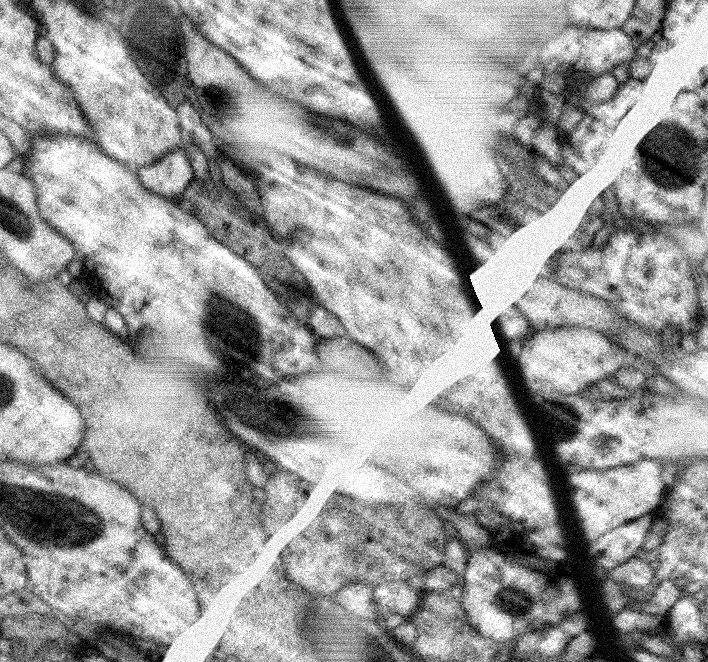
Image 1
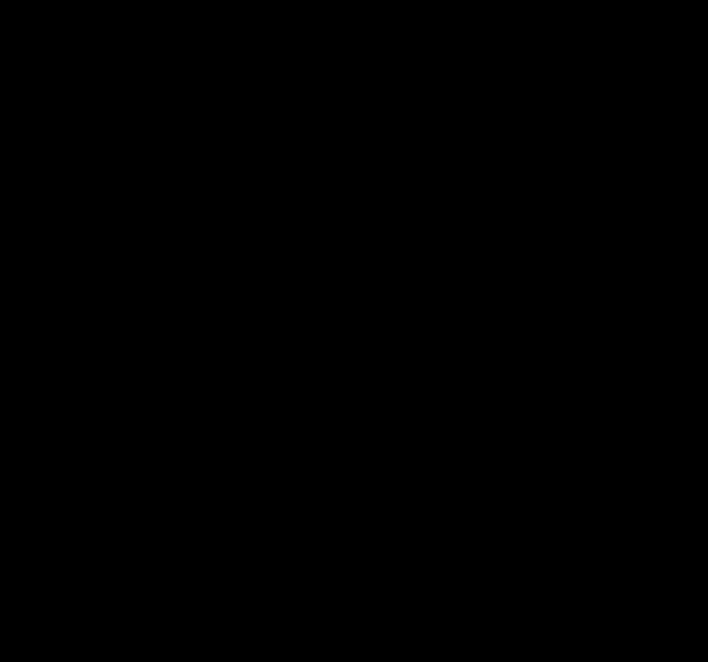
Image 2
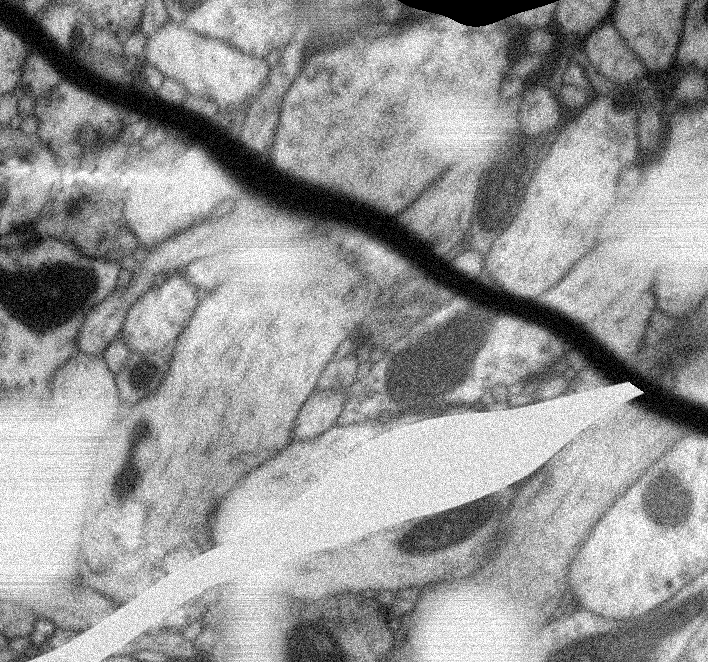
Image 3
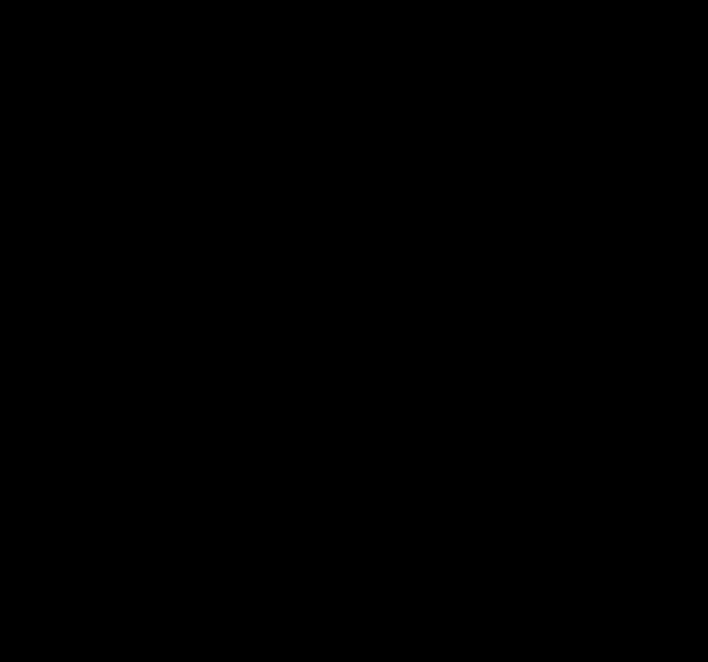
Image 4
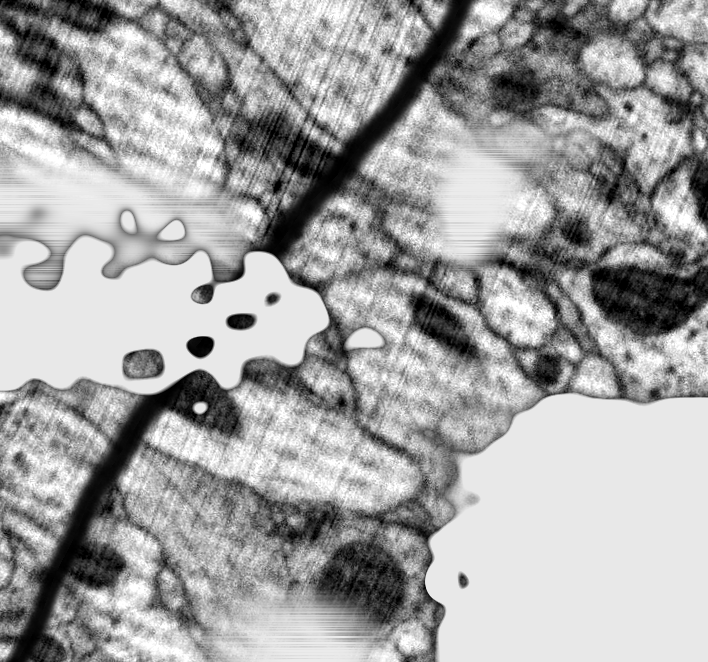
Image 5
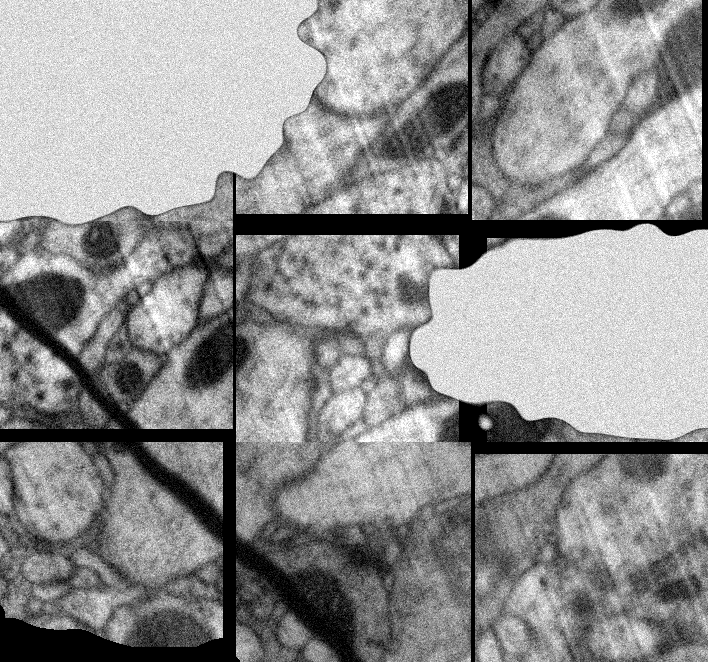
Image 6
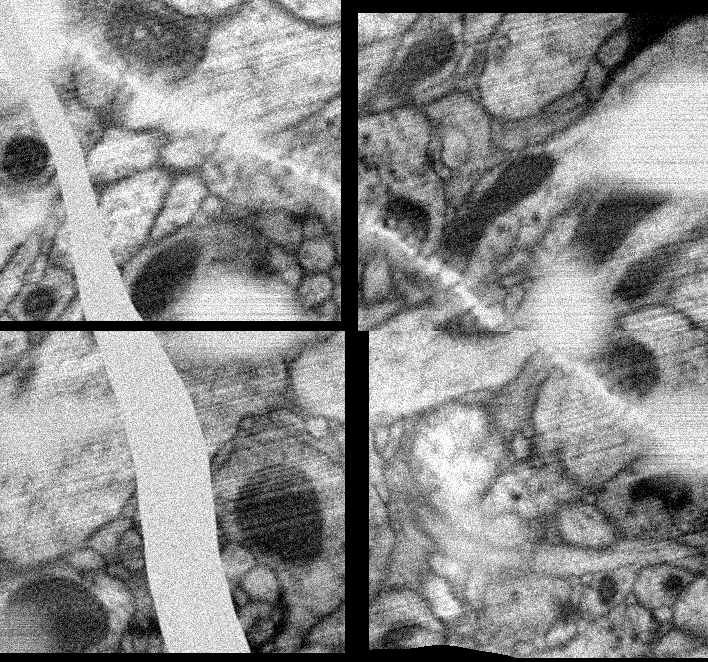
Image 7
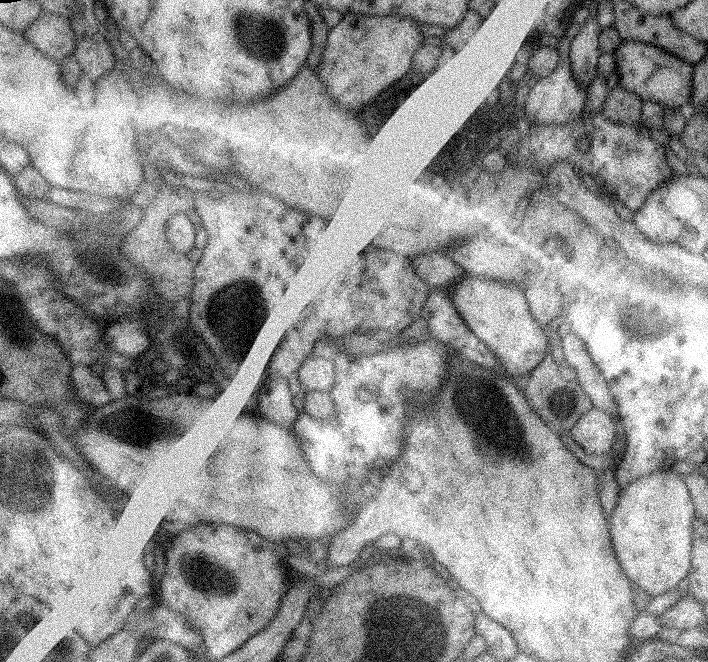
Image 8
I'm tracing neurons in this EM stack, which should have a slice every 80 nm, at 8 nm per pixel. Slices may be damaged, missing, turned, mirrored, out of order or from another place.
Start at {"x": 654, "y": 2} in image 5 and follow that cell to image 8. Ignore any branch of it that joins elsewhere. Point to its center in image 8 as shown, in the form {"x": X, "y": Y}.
{"x": 632, "y": 24}

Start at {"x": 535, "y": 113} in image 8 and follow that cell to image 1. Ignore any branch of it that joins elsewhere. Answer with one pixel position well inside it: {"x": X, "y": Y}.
{"x": 606, "y": 2}

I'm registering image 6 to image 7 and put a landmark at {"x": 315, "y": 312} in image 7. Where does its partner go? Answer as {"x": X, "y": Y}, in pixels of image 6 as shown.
{"x": 345, "y": 425}

